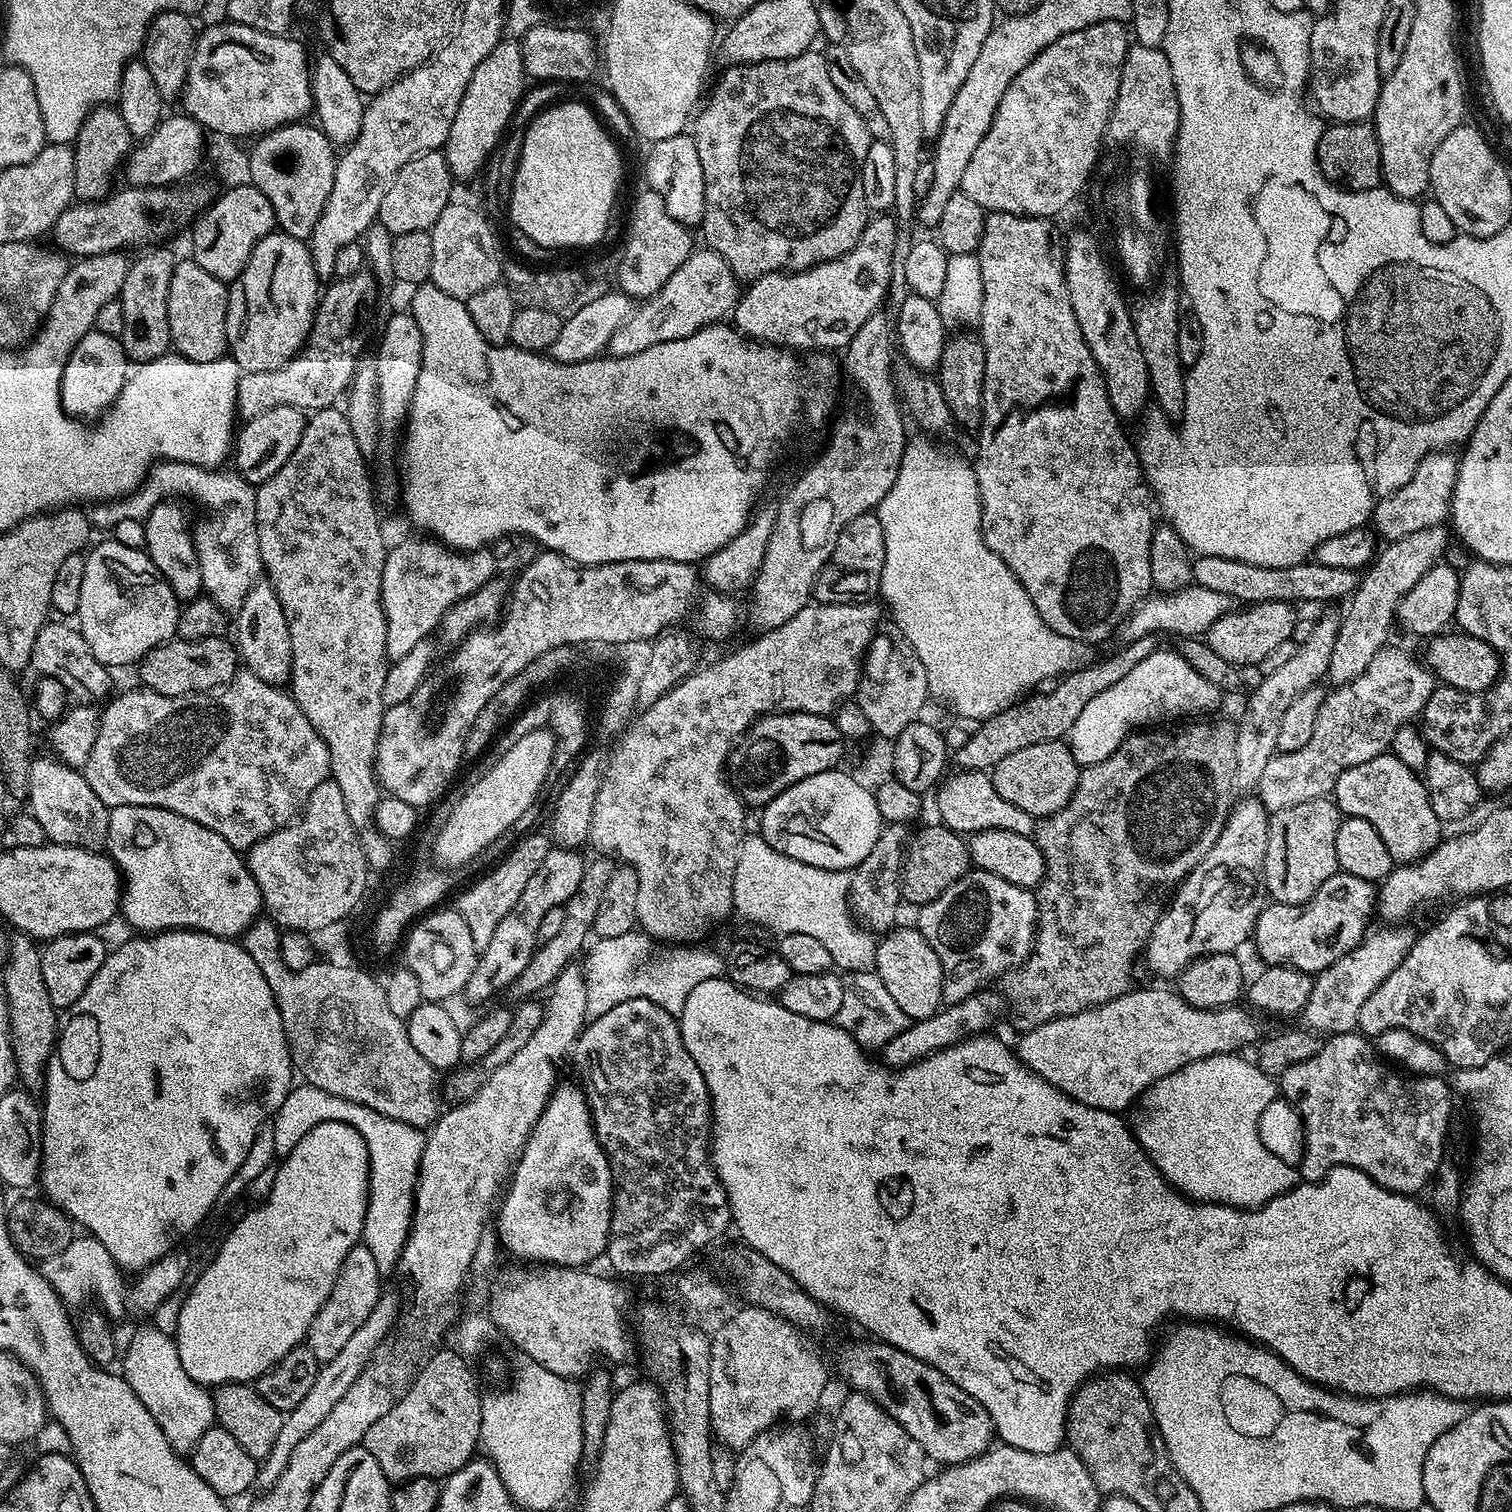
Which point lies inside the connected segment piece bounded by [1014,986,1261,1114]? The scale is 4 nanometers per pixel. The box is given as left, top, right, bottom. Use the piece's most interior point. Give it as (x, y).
(1107, 1057)

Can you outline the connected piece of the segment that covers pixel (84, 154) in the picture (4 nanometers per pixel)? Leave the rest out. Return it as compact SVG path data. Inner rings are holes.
M101 106L93 110L82 122L74 141L75 199L80 202L91 202L102 200L109 195L114 188L112 179L118 176L133 147L134 138L130 134L130 130L126 130L126 122L122 122L119 107Z

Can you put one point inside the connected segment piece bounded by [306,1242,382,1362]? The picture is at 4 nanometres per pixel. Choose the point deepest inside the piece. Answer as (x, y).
(356, 1291)

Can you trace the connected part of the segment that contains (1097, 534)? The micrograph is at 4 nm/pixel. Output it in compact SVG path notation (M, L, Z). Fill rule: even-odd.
M988 212L984 218L982 242L974 255L982 270L982 310L978 321L978 335L986 354L986 378L984 379L984 420L980 423L978 435L980 445L976 448L974 467L980 491L980 529L986 546L1006 562L1006 566L1022 582L1030 602L1042 614L1042 622L1058 635L1074 638L1089 646L1119 629L1124 617L1153 591L1150 578L1150 538L1154 521L1148 509L1150 489L1140 467L1140 453L1137 445L1128 441L1122 423L1106 390L1104 376L1100 373L1082 330L1078 330L1078 318L1074 318L1074 306L1070 306L1070 290L1066 290L1064 277L1064 254L1052 237L1052 228L1047 219L1038 216L1019 216L1013 212Z

